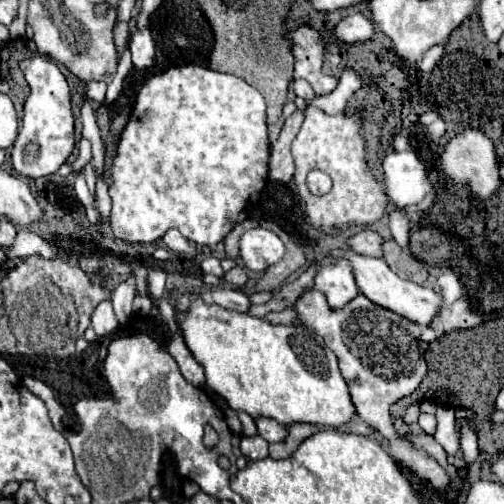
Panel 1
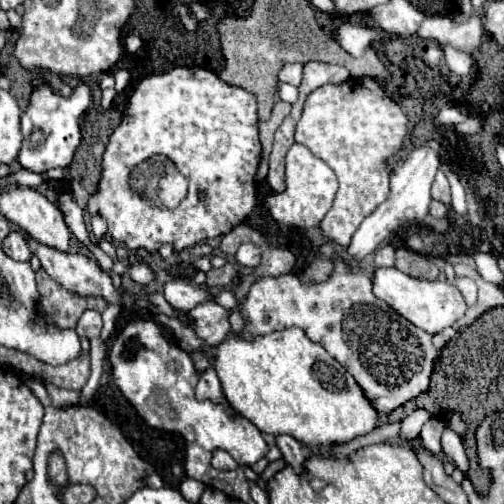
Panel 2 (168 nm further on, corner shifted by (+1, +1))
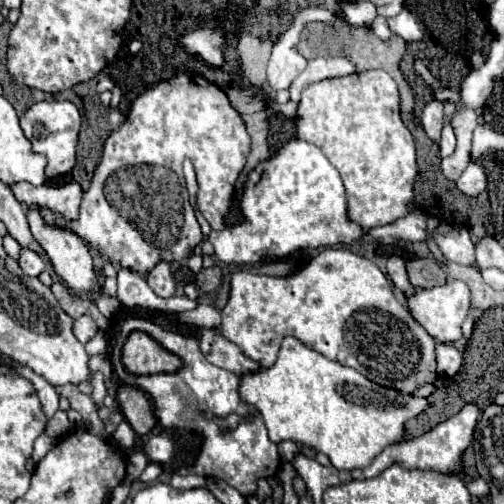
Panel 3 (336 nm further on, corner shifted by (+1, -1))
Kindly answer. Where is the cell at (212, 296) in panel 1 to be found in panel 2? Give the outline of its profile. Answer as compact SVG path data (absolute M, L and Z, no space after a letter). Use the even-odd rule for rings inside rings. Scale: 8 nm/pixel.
M168 280L166 282L166 300L174 310L188 312L194 306L206 302L206 298L210 298L210 294L200 286L192 286L190 281Z

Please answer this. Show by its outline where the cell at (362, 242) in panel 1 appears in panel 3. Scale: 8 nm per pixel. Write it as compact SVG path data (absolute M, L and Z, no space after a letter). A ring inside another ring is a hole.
M390 256L386 262L386 272L390 276L390 280L394 282L394 286L402 292L412 292L412 284L408 282L408 274L404 268L404 260L400 256Z

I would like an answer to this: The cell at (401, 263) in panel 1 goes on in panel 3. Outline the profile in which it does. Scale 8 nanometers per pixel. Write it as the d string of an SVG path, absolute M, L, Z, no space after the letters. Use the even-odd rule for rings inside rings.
M434 258L406 260L406 270L414 288L432 288L446 282L446 274Z

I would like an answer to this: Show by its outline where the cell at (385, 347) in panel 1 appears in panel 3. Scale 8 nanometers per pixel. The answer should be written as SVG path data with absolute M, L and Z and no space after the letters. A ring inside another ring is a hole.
M324 248L316 258L310 260L306 268L284 278L236 272L232 276L230 300L222 310L220 332L238 344L248 358L256 360L264 368L274 364L284 336L296 336L312 350L324 354L328 360L354 368L370 382L404 394L412 394L420 386L436 380L434 338L408 314L404 304L396 298L386 274L380 272L380 268L370 260L346 248Z

